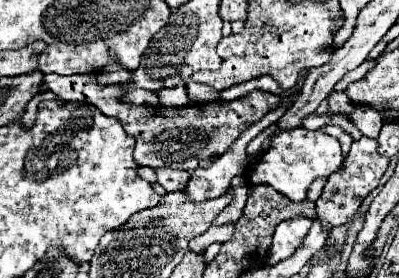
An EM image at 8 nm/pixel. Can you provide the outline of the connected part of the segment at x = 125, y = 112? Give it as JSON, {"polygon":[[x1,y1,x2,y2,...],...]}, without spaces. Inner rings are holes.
{"polygon":[[49,73,49,75,45,75,45,83,47,83,47,87,59,97,59,99,63,99,63,101,85,101,85,103,91,103,91,105,95,105,97,109,101,109,101,113,105,113,105,115,109,115,109,117,115,117,115,119,119,119,121,123,123,123,123,129,131,135,131,137,135,137,135,153,133,153,133,157,135,157,135,163,137,165,147,165,147,167,173,167,173,169,185,169,185,171,193,171,193,169,197,169,197,165,199,165,199,155,219,155,219,153,225,153,233,143,235,143,235,139,249,127,249,125,253,125,255,121,259,121,259,119,263,119,269,111,273,111,273,109,277,109,279,105,282,104,283,101,287,100,283,99,279,95,273,95,273,93,267,93,267,91,251,91,249,95,245,95,245,97,239,97,239,99,233,99,233,101,211,101,211,103,195,103,195,105,187,105,187,107,181,107,181,109,177,109,177,107,163,107,163,105,159,105,159,107,145,107,145,105,125,105,125,103,121,103,119,101,119,97,121,97,121,93,125,91,125,89,121,89,119,85,99,85,97,83,97,79,95,79,95,75,69,75,69,77,63,77,63,75,53,75,53,73]]}

